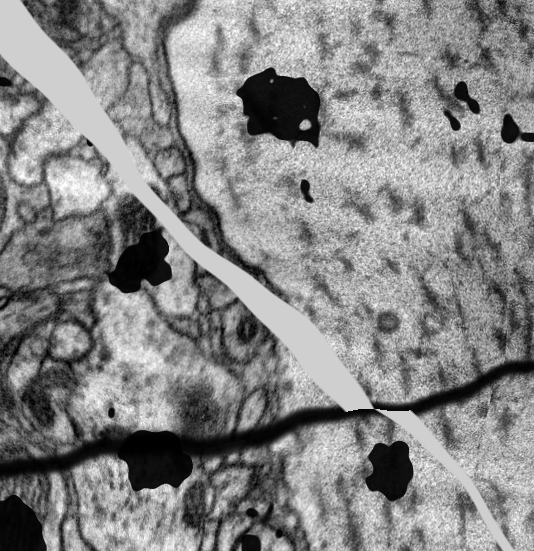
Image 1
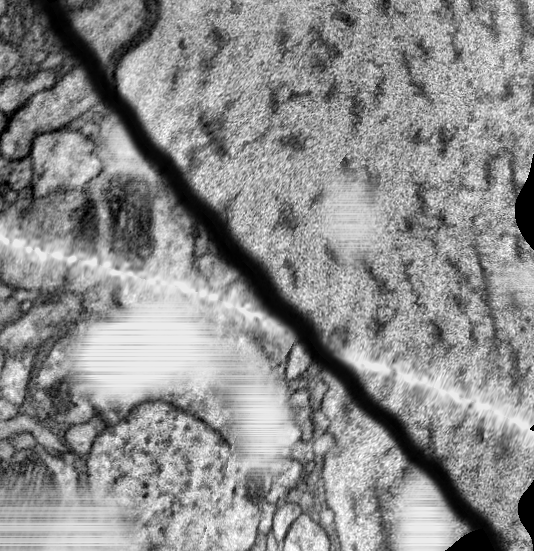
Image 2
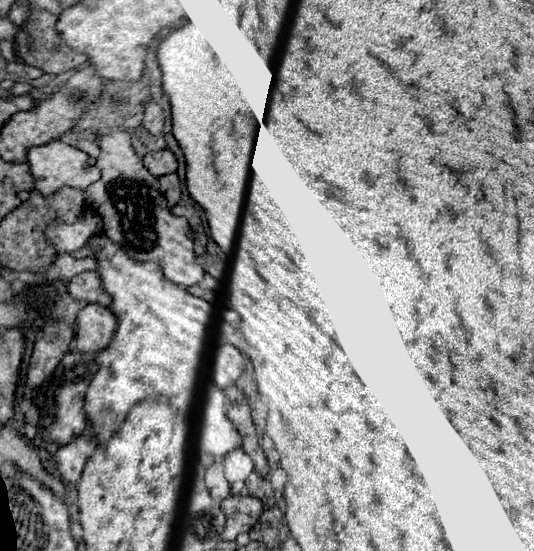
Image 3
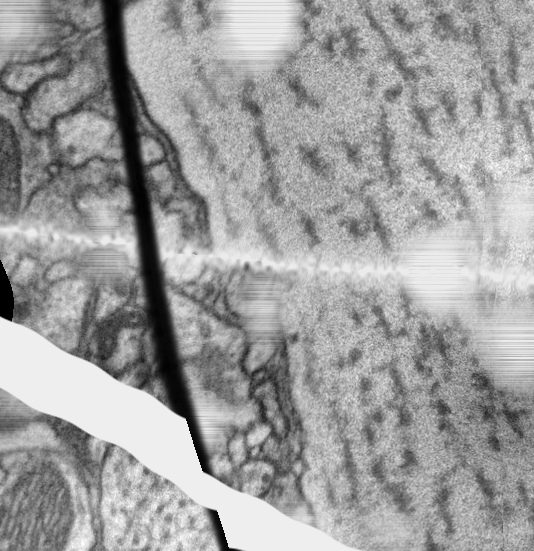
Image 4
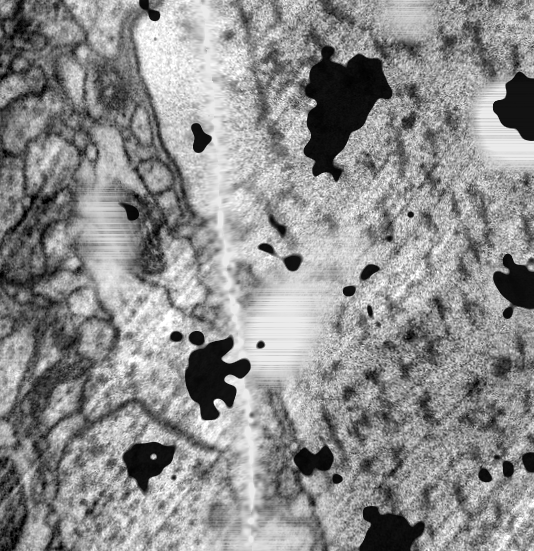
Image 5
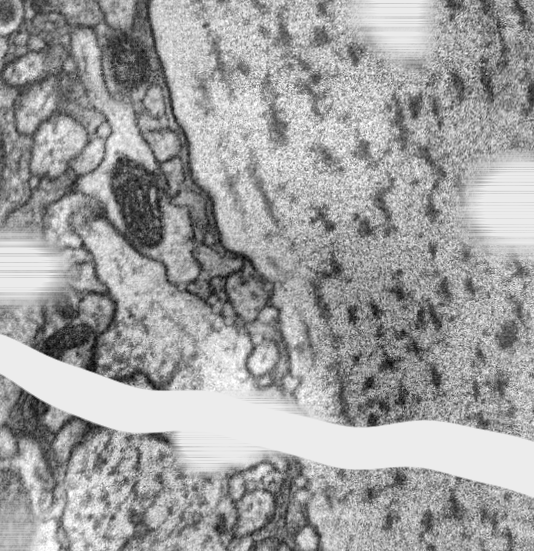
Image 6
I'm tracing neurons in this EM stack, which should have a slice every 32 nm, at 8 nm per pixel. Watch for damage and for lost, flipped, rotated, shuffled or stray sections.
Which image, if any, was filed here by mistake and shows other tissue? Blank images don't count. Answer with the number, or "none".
none

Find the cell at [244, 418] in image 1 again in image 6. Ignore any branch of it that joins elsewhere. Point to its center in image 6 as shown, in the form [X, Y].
[262, 360]

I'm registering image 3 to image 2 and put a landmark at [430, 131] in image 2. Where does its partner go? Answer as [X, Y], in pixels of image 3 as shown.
[447, 118]

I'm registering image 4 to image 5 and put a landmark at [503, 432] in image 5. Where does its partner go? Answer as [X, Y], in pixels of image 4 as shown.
[517, 417]

